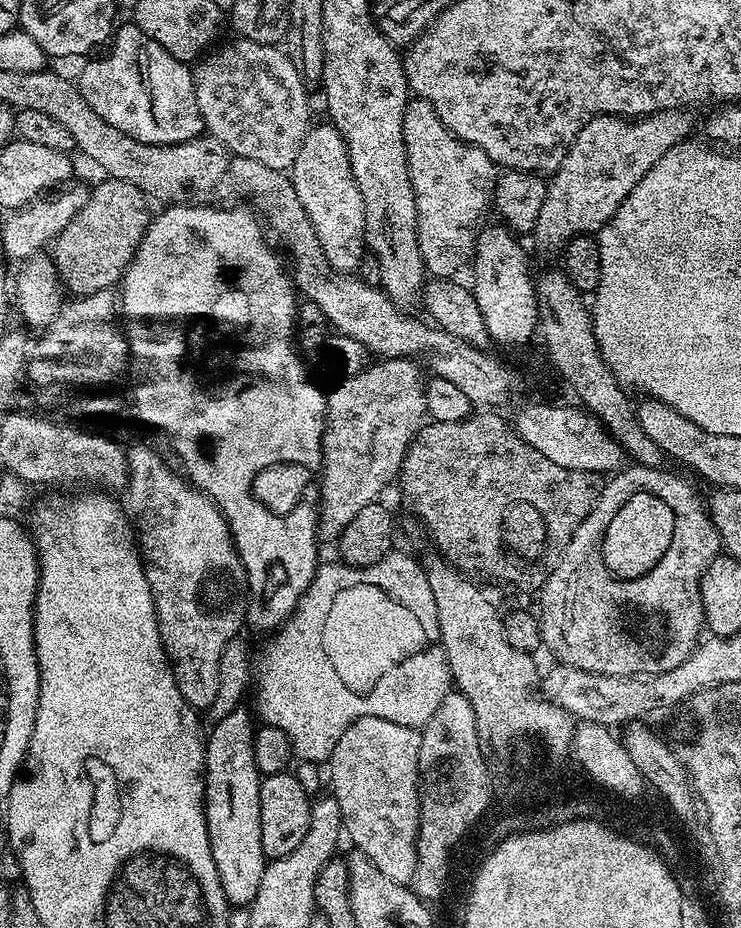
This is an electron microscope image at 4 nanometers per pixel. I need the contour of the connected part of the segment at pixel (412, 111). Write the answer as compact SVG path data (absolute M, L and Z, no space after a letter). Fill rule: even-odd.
M419 98L409 99L406 114L402 118L402 134L408 155L408 173L416 199L416 217L418 218L418 246L422 250L425 273L436 278L452 278L459 268L469 267L476 250L478 225L483 214L494 200L497 165L490 157L465 140L457 140L447 126L438 118L434 106Z

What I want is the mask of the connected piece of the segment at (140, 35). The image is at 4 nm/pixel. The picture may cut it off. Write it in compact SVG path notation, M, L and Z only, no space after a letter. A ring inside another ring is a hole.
M128 22L125 28L117 27L105 56L92 60L80 72L78 87L82 98L90 102L90 110L110 126L122 130L130 138L147 144L181 144L194 140L205 131L204 119L198 110L198 98L192 81L194 72L187 63L172 57L142 30Z

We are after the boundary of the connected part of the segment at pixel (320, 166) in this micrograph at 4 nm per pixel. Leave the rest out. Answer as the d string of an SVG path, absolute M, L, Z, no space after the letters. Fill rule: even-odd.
M331 122L323 123L317 128L316 125L309 127L302 150L298 150L298 158L294 158L292 163L290 175L294 194L298 194L298 202L302 202L314 226L314 234L318 234L326 260L339 272L352 274L357 271L356 267L363 262L364 256L366 260L366 205L362 203L358 182L354 182L350 154L342 134L338 134Z

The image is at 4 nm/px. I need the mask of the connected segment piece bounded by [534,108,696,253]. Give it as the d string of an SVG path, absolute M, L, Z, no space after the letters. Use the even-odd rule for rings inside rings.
M667 108L649 116L596 116L574 138L562 166L547 181L548 196L538 210L534 237L540 248L559 253L575 236L599 233L622 206L626 194L671 148L685 143L695 126L693 113L686 108Z

